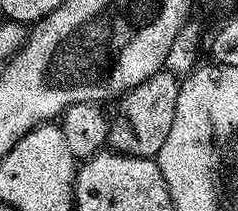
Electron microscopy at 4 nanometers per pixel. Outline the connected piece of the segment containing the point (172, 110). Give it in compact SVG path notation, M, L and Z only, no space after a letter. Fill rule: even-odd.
M169 69L157 70L144 84L136 84L127 94L117 99L118 111L113 111L110 120L109 149L137 158L157 159L164 140L172 128L172 116L176 116L176 100L180 85L179 75L169 74Z

